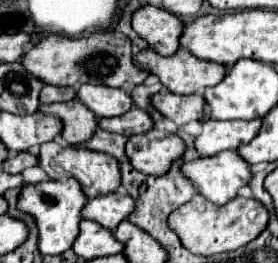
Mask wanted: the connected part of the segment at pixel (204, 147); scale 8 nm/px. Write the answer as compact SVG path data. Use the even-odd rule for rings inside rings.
M260 119L254 121L204 121L204 131L196 137L196 149L200 155L210 157L226 149L238 149L250 143L260 131Z

